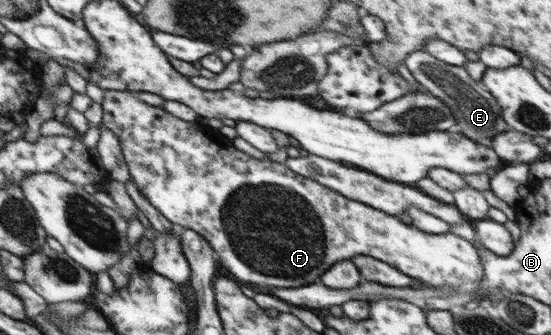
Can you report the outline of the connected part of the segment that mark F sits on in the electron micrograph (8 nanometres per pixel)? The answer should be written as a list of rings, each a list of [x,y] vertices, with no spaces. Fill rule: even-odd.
[[[104,91],[103,101],[101,103],[103,108],[102,124],[116,134],[119,144],[121,144],[122,153],[127,163],[131,179],[141,191],[141,194],[153,205],[153,207],[161,212],[161,215],[166,220],[172,222],[179,229],[189,229],[197,232],[209,242],[212,249],[217,252],[221,264],[229,270],[241,284],[249,286],[255,285],[257,287],[277,287],[277,288],[297,288],[305,285],[318,282],[320,276],[329,270],[335,262],[340,260],[349,260],[351,257],[357,255],[365,255],[366,257],[373,257],[377,260],[382,260],[399,270],[404,272],[407,276],[415,278],[420,282],[429,284],[431,287],[462,289],[466,285],[478,284],[484,275],[482,262],[478,250],[469,243],[465,238],[459,237],[451,232],[445,234],[435,234],[423,232],[419,228],[412,225],[406,225],[399,220],[395,215],[379,211],[368,204],[363,204],[358,200],[351,200],[336,190],[323,186],[316,180],[301,176],[293,172],[285,163],[271,161],[271,159],[257,159],[249,156],[245,152],[235,148],[231,140],[223,137],[217,130],[210,128],[204,121],[189,121],[177,118],[170,115],[163,107],[154,107],[150,104],[144,103],[133,91]]]

